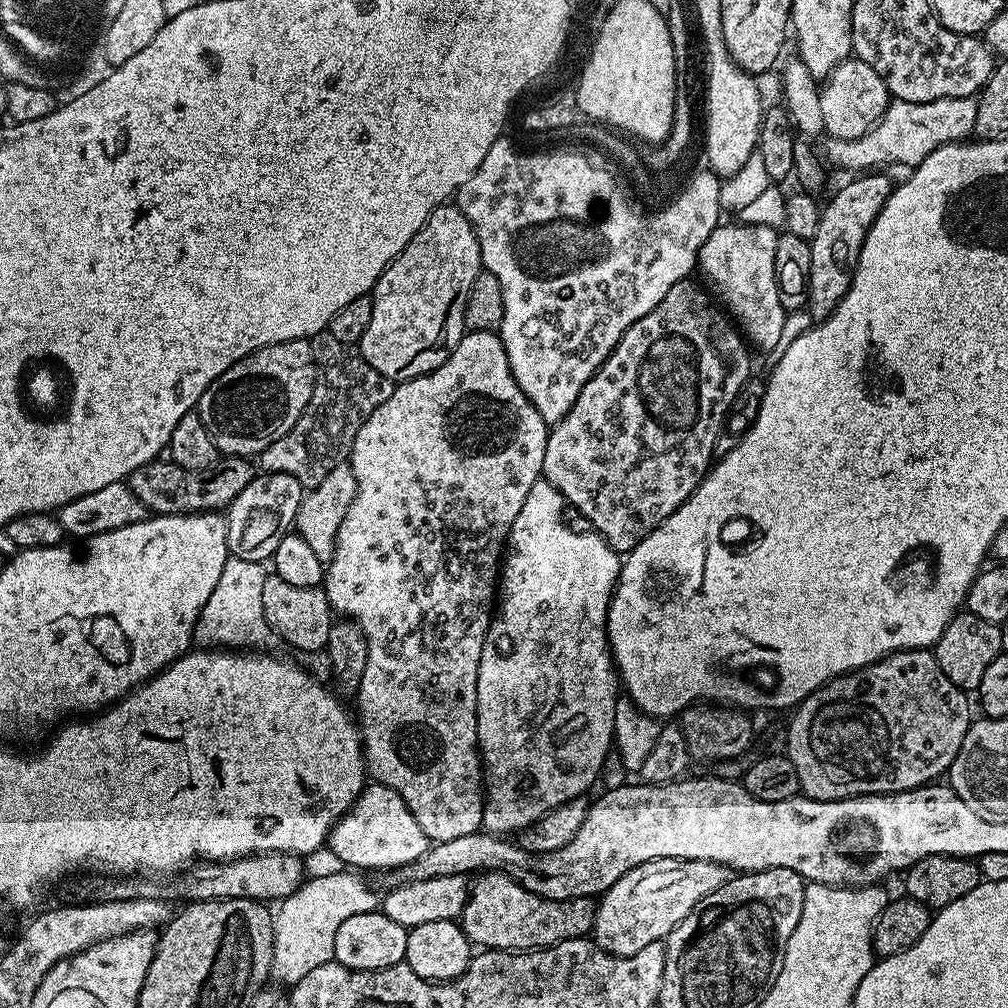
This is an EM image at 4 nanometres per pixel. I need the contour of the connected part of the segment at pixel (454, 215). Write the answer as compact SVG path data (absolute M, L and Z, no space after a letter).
M455 203L440 204L430 214L422 230L414 234L412 241L393 258L392 263L376 280L376 286L370 293L374 314L370 314L370 326L366 326L366 334L362 334L360 339L360 355L366 362L370 362L370 366L374 366L374 370L378 370L378 374L394 382L413 380L415 376L433 372L442 366L466 334L466 298L470 286L474 286L474 278L478 278L481 270L480 247L474 226Z

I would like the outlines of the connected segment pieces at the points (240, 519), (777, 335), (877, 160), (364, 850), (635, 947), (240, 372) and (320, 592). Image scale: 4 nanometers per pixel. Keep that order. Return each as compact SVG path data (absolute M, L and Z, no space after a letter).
M265 472L253 475L250 486L234 498L234 502L226 509L226 519L228 522L228 551L232 556L242 558L246 562L268 562L278 550L278 542L282 542L284 536L289 535L290 529L296 523L296 515L300 509L300 504L304 501L306 489L290 474L281 472Z
M724 222L706 238L698 257L699 271L704 271L705 278L712 283L715 299L726 309L747 343L753 349L761 348L764 354L772 352L781 340L786 315L774 270L777 235L775 227L765 224Z
M963 96L962 98L942 98L934 102L906 102L905 100L893 99L882 118L866 134L862 134L853 140L842 138L825 139L823 159L829 165L836 168L845 168L848 174L864 174L869 170L880 170L883 164L908 164L915 166L921 164L934 150L938 150L944 144L964 142L974 133L974 118L978 118L978 106L976 96Z
M375 782L369 783L360 791L359 798L333 826L326 841L327 851L332 851L344 863L341 865L352 870L401 868L422 858L429 847L428 836L422 831L422 826L418 826L414 814L410 814L410 806L406 806L403 798L394 794L390 786Z
M662 858L634 866L634 870L622 874L622 878L599 897L591 939L601 950L615 956L638 954L642 946L667 938L702 898L714 894L729 878L729 869L709 860Z
M308 340L267 344L230 366L202 394L198 411L224 456L255 457L292 429L316 385L316 354Z
M275 574L264 577L262 586L262 614L277 637L281 636L292 648L303 654L320 654L328 647L334 613L323 587L293 586Z

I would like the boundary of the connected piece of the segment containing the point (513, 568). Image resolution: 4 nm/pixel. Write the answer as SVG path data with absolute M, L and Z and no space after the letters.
M543 478L534 482L534 486L530 486L530 494L526 494L526 502L522 502L522 510L518 510L518 518L514 518L514 526L508 535L508 543L506 545L506 555L502 560L502 583L498 588L498 607L495 609L492 622L488 626L488 633L484 639L482 646L482 662L478 666L478 698L476 699L476 742L480 749L482 757L482 783L486 789L486 803L484 806L484 822L483 831L493 833L501 838L507 837L508 832L513 834L519 833L521 830L533 825L541 816L546 815L550 810L554 810L558 806L562 806L568 800L572 800L576 796L583 796L589 790L588 787L595 782L600 776L600 767L604 764L604 759L608 756L608 748L613 747L613 731L615 724L615 704L618 699L618 673L615 664L612 662L612 649L608 647L608 607L612 601L612 592L616 589L616 582L620 578L620 566L622 563L621 553L615 552L604 537L595 530L587 530L588 532L575 532L572 528L564 525L564 508L566 509L566 501L557 488L550 481Z

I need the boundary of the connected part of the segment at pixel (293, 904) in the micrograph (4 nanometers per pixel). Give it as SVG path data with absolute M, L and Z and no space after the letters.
M352 870L332 872L329 876L316 876L300 885L300 888L287 898L279 901L272 922L272 971L271 979L280 986L296 984L310 970L318 966L331 964L334 960L334 934L346 918L354 914L366 914L377 911L378 896L375 896Z

